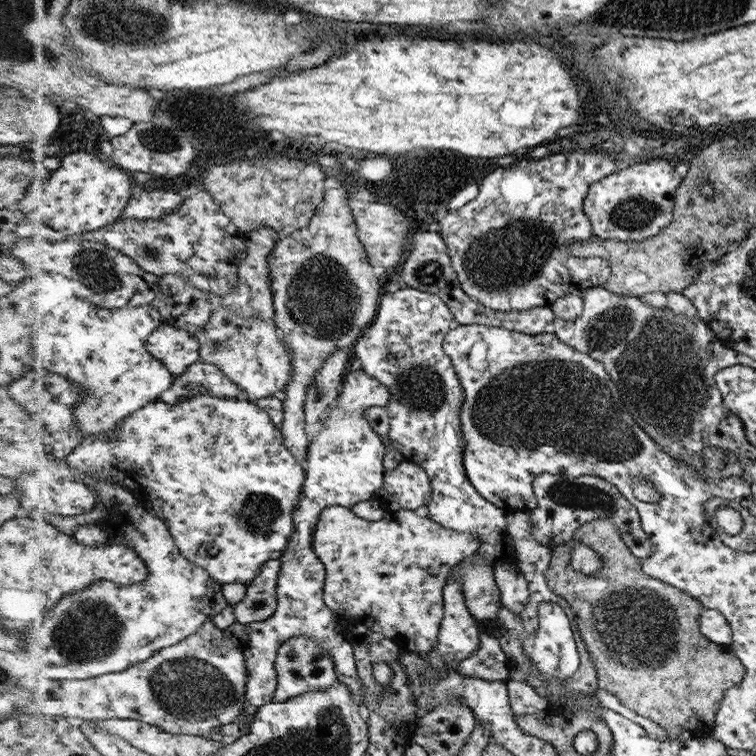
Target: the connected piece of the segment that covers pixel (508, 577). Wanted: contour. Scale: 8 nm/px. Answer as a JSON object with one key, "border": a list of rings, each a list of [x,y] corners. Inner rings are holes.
{"border":[[[502,563],[495,570],[497,586],[500,587],[501,602],[508,610],[517,614],[522,612],[530,600],[526,579],[522,576],[514,576],[510,572],[510,563]]]}

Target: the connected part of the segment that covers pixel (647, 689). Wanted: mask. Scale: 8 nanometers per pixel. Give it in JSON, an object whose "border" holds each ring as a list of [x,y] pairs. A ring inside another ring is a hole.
{"border":[[[598,519],[582,525],[570,542],[576,540],[593,547],[604,557],[604,569],[593,575],[574,570],[573,550],[565,543],[551,548],[545,579],[550,590],[564,599],[575,614],[580,638],[586,644],[598,673],[599,688],[617,696],[630,710],[664,727],[668,733],[667,740],[710,736],[726,692],[745,678],[744,663],[729,646],[710,642],[701,633],[701,614],[706,608],[701,605],[700,599],[645,573],[640,558],[633,554],[625,540],[620,540],[612,519]]]}

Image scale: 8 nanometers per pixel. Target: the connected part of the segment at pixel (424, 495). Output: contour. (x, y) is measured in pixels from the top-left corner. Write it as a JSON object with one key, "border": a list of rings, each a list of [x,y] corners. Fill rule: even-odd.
{"border":[[[403,461],[394,470],[385,470],[384,484],[375,497],[387,511],[406,509],[427,517],[432,479],[417,463]]]}

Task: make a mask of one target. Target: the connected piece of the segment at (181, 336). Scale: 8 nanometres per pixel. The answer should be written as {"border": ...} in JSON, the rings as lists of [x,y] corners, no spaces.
{"border":[[[162,325],[150,335],[149,351],[169,366],[175,378],[201,360],[201,339],[189,330],[172,325]]]}

